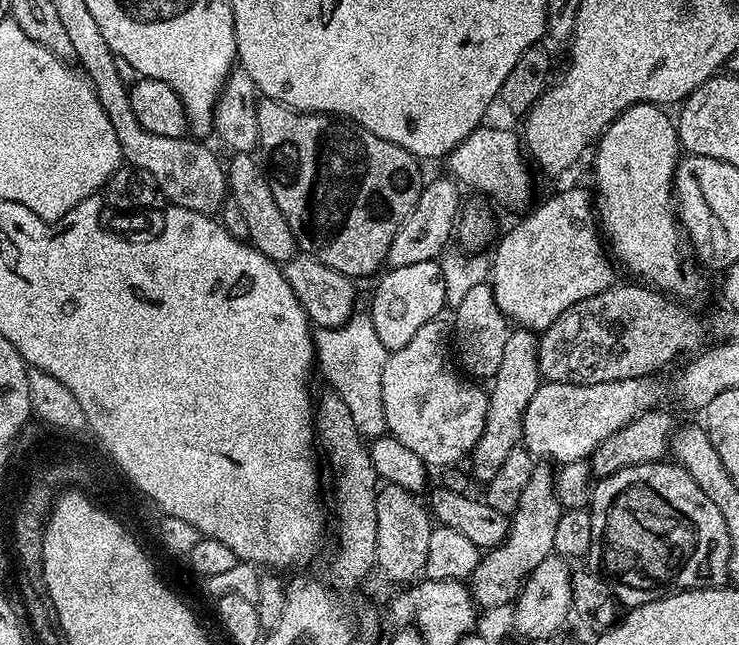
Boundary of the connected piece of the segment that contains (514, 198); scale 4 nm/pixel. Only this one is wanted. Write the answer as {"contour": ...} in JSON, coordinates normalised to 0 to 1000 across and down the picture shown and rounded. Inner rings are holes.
{"contour":[[[654,192],[602,242],[605,267],[627,290],[650,295],[687,322],[706,324],[720,301],[719,259],[713,251],[702,206]]]}

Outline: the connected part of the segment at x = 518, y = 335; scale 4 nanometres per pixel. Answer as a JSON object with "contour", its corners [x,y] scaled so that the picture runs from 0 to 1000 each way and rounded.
{"contour":[[[694,507],[687,519],[674,580],[667,583],[666,597],[660,605],[658,660],[654,662],[654,671],[636,702],[636,732],[643,746],[647,743],[650,749],[658,750],[668,741],[675,724],[685,716],[690,698],[698,695],[709,681],[712,629],[717,629],[717,617],[723,617],[733,594],[728,567],[729,535],[727,516],[713,509]]]}

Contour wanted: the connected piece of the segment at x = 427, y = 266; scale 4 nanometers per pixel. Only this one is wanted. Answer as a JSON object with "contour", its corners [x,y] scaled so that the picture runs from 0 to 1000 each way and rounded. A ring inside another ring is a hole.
{"contour":[[[590,403],[525,416],[514,431],[503,453],[501,488],[517,536],[532,547],[549,536],[549,530],[555,530],[555,524],[566,518],[570,505],[576,505],[576,499],[591,495],[599,485],[595,482],[604,478],[604,443],[599,437],[599,419]]]}

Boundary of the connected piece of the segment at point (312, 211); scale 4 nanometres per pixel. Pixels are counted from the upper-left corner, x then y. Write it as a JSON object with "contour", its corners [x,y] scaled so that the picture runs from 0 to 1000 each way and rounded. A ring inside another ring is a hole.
{"contour":[[[361,152],[353,153],[349,164],[349,220],[346,228],[355,243],[355,259],[357,271],[365,282],[365,295],[371,295],[371,313],[376,313],[376,326],[382,326],[382,338],[387,338],[387,344],[392,344],[392,357],[398,357],[398,369],[407,392],[430,400],[430,406],[459,422],[467,422],[470,428],[478,431],[498,428],[502,422],[509,420],[513,423],[521,414],[528,375],[533,375],[533,363],[539,363],[539,350],[544,350],[549,332],[555,332],[555,326],[560,326],[560,313],[566,313],[568,296],[572,295],[576,284],[576,273],[568,268],[570,250],[564,243],[544,233],[544,226],[539,226],[533,220],[522,220],[522,214],[512,214],[512,208],[501,208],[501,202],[464,183],[430,174],[403,174],[398,167],[388,167],[386,161],[379,161],[375,155]]]}

